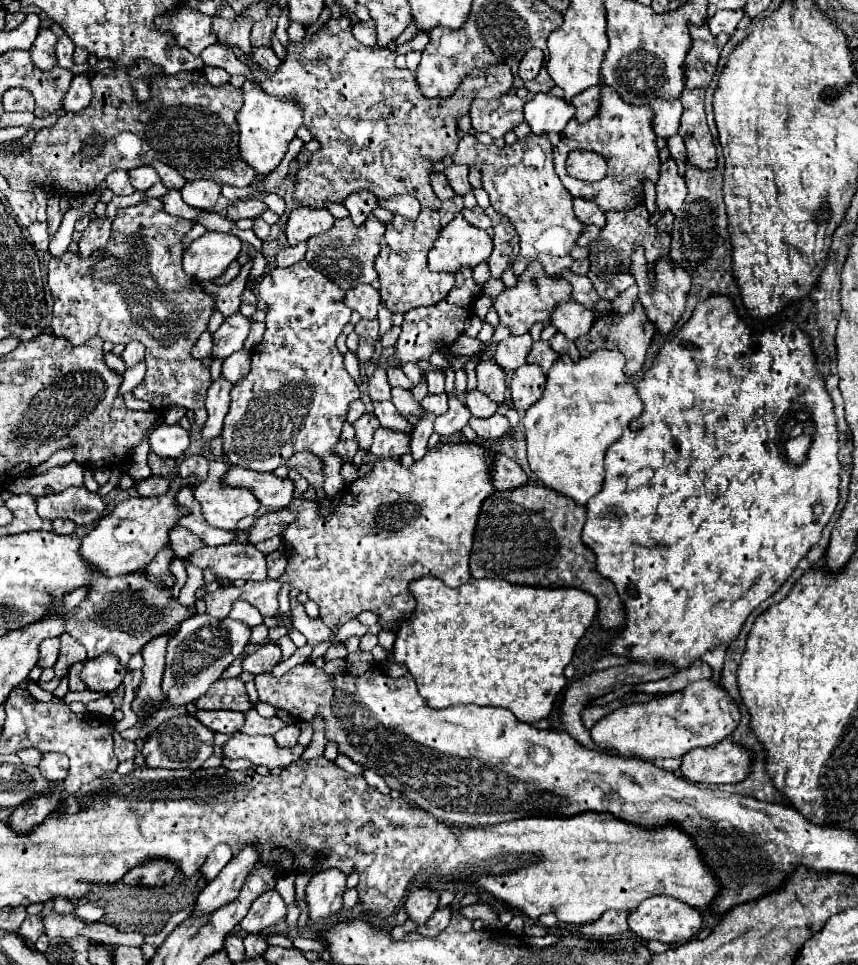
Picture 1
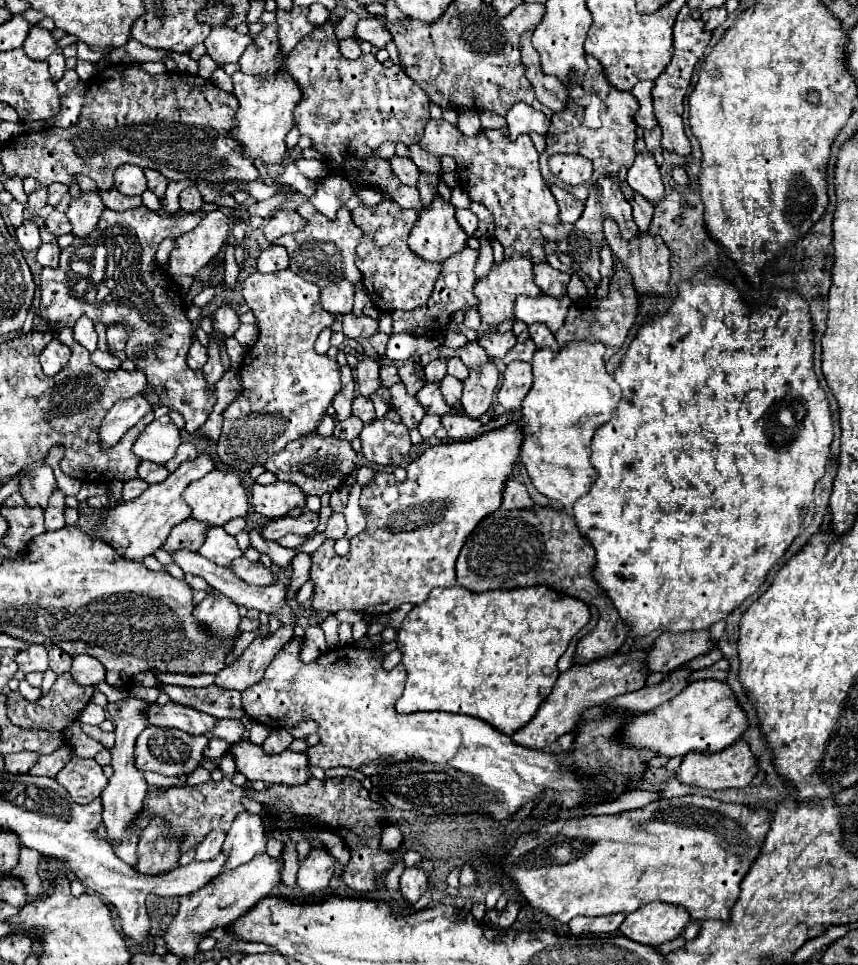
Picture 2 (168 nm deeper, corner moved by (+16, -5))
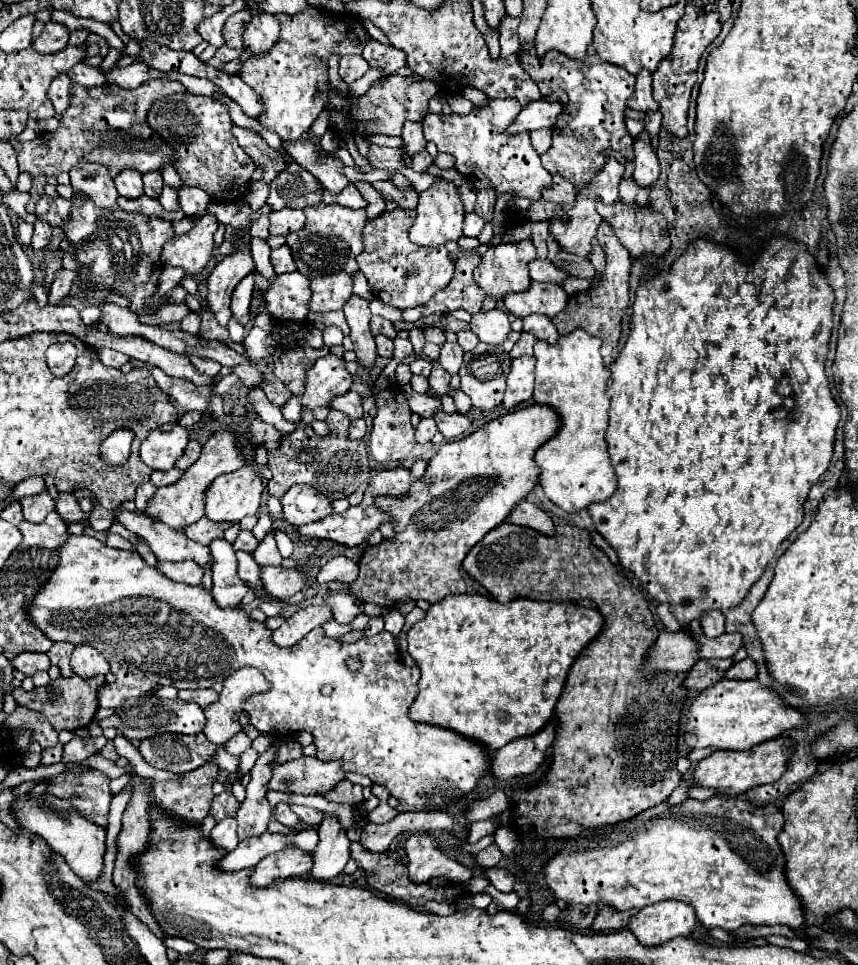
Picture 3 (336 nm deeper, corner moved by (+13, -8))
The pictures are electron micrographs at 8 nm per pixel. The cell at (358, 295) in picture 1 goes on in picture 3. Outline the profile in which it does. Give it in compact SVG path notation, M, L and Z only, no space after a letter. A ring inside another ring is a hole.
M347 273L311 279L311 287L313 287L311 309L317 313L343 309L343 305L353 295L353 279Z

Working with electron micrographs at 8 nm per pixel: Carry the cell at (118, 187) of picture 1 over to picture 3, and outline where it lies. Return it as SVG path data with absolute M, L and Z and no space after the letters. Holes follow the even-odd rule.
M141 195L139 199L117 197L117 205L119 205L119 209L123 209L127 213L143 213L149 217L159 217L159 219L169 219L169 221L177 221L177 219L185 217L183 211L165 211L157 199L151 199L147 195Z

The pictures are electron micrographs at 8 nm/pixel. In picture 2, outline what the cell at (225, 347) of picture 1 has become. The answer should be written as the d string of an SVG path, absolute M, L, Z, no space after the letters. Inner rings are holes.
M226 304L226 306L220 306L220 308L214 312L214 326L216 326L218 330L222 330L226 336L234 336L234 332L236 332L238 326L240 326L240 320L238 320L234 308L228 306L228 304Z

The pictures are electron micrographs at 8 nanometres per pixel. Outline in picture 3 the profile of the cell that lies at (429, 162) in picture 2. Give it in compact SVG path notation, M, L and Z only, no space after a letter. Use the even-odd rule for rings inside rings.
M407 121L407 125L403 127L403 149L407 155L417 155L425 149L427 141L423 137L423 129L421 129L421 123L411 123Z

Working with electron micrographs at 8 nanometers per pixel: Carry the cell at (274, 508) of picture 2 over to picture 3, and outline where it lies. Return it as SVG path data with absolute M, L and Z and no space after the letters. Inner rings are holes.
M293 485L283 497L283 515L291 525L305 525L331 515L331 501L309 485Z

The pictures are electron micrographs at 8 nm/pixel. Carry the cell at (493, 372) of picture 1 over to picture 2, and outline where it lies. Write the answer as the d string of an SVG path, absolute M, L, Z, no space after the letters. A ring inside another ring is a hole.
M466 342L462 348L456 350L456 356L468 368L480 368L480 364L488 360L488 354L484 354L484 348L478 342Z

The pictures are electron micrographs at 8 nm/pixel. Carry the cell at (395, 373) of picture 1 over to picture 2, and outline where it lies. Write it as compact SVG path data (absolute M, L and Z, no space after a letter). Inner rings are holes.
M388 364L388 366L382 366L380 368L380 378L382 378L382 384L386 388L390 388L392 384L400 382L400 376L398 376L398 368L394 364Z

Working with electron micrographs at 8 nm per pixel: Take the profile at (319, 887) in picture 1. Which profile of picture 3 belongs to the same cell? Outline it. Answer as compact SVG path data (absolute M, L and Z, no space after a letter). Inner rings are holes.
M325 815L323 823L317 827L317 833L319 833L319 843L311 851L313 867L309 875L315 881L331 881L343 871L345 863L351 859L349 855L351 841L345 829L341 829L335 815Z

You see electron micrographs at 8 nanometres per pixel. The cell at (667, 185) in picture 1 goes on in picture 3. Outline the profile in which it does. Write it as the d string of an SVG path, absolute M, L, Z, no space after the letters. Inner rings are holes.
M643 131L639 135L639 139L635 139L635 171L633 171L633 179L639 187L653 187L657 177L659 177L659 161L657 155L651 147L649 141L649 133Z

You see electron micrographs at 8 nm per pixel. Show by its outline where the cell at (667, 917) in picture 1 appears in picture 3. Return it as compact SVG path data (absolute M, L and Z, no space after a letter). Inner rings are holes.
M659 901L637 911L629 931L645 947L657 947L673 937L687 937L695 927L695 909L681 901Z

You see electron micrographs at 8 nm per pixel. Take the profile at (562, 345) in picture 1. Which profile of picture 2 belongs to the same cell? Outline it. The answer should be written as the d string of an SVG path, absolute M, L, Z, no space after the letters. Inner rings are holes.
M536 322L536 324L528 326L528 334L530 334L530 338L534 340L536 348L544 348L544 346L546 346L546 348L552 348L554 352L560 350L560 344L556 342L556 338L554 338L554 334L548 330L548 326Z

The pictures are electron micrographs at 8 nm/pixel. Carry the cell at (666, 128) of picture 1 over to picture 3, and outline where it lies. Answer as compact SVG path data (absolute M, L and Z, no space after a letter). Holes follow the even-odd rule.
M639 73L635 93L629 101L629 107L641 113L659 111L659 105L653 101L653 95L651 95L651 73Z

